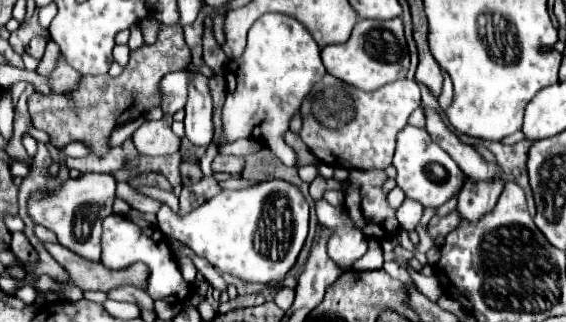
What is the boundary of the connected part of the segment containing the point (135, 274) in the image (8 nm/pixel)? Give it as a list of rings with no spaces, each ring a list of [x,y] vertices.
[[[59,243],[43,245],[49,255],[69,273],[69,281],[81,291],[109,291],[111,287],[119,287],[123,283],[143,287],[143,279],[147,279],[147,267],[143,267],[141,263],[135,263],[135,267],[127,267],[127,271],[111,271],[101,263],[79,259],[73,251],[67,251]]]

